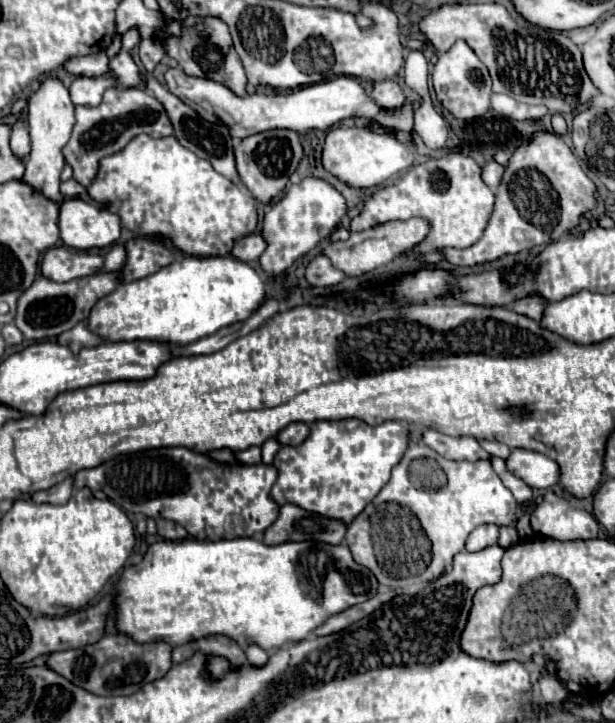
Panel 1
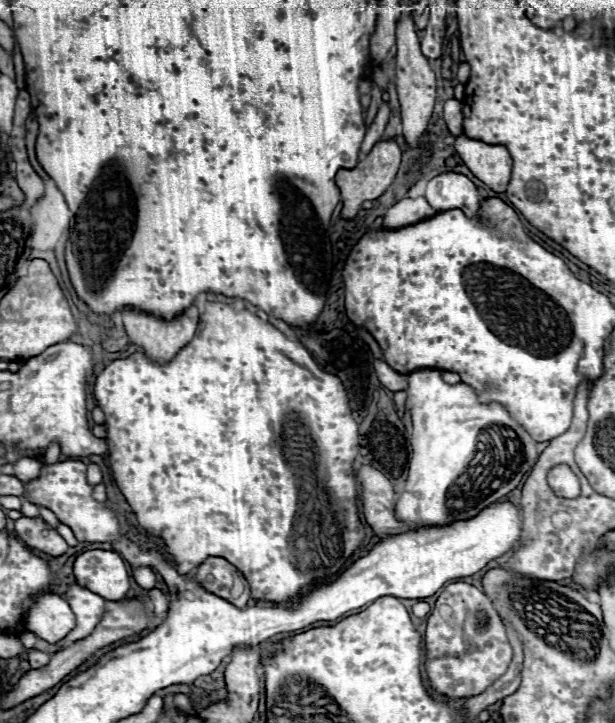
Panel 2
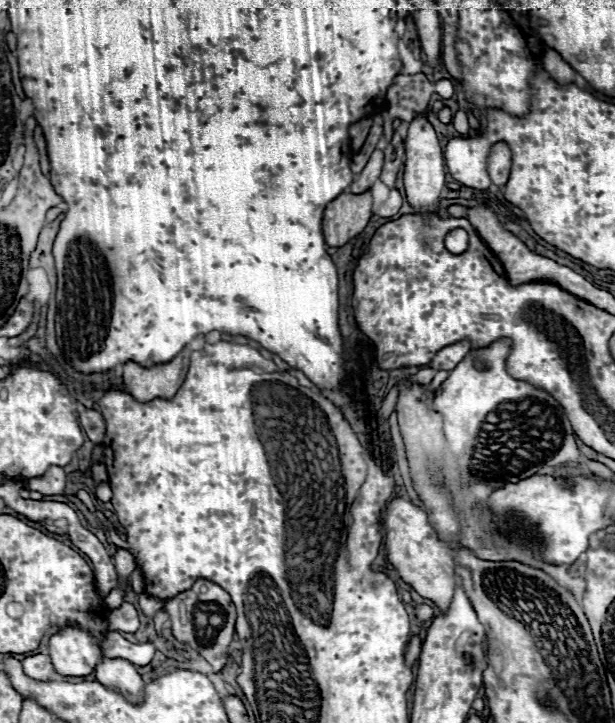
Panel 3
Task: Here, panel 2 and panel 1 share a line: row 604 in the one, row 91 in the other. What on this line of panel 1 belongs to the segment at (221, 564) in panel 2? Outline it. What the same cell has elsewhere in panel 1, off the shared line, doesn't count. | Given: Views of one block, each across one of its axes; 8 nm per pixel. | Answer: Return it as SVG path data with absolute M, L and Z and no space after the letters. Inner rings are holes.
M186 16L182 20L182 34L168 36L164 40L164 50L182 66L186 74L216 78L216 82L224 82L236 94L246 94L246 74L240 64L240 58L232 46L232 38L226 22L212 16Z

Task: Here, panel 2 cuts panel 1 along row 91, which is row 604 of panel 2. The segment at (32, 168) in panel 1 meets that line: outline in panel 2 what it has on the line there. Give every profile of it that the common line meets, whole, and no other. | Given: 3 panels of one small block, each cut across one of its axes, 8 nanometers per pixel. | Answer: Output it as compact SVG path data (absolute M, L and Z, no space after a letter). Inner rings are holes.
M46 592L38 596L36 606L30 608L26 628L38 638L56 644L76 628L76 616L66 600L62 600L58 594Z

